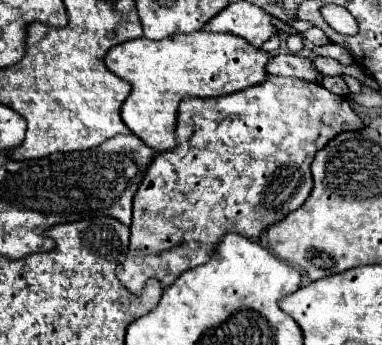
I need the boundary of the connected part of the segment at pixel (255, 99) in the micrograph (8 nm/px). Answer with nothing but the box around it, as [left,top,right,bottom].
[118,74,364,294]

